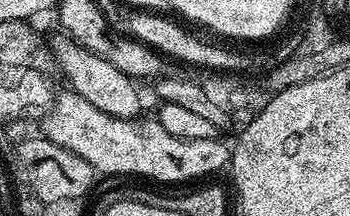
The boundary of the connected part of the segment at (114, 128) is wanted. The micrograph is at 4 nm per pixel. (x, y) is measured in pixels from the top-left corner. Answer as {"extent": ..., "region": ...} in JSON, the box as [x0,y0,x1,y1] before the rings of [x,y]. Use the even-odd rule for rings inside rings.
{"extent":[43,92,230,182],"region":[[[75,92],[67,93],[57,93],[47,107],[43,137],[82,156],[82,160],[101,175],[137,174],[140,180],[153,178],[156,182],[192,182],[195,178],[211,179],[208,178],[211,174],[229,165],[230,146],[223,142],[223,137],[178,140],[178,136],[170,136],[155,117],[115,118],[94,108],[90,100],[82,100],[82,96]]]}

